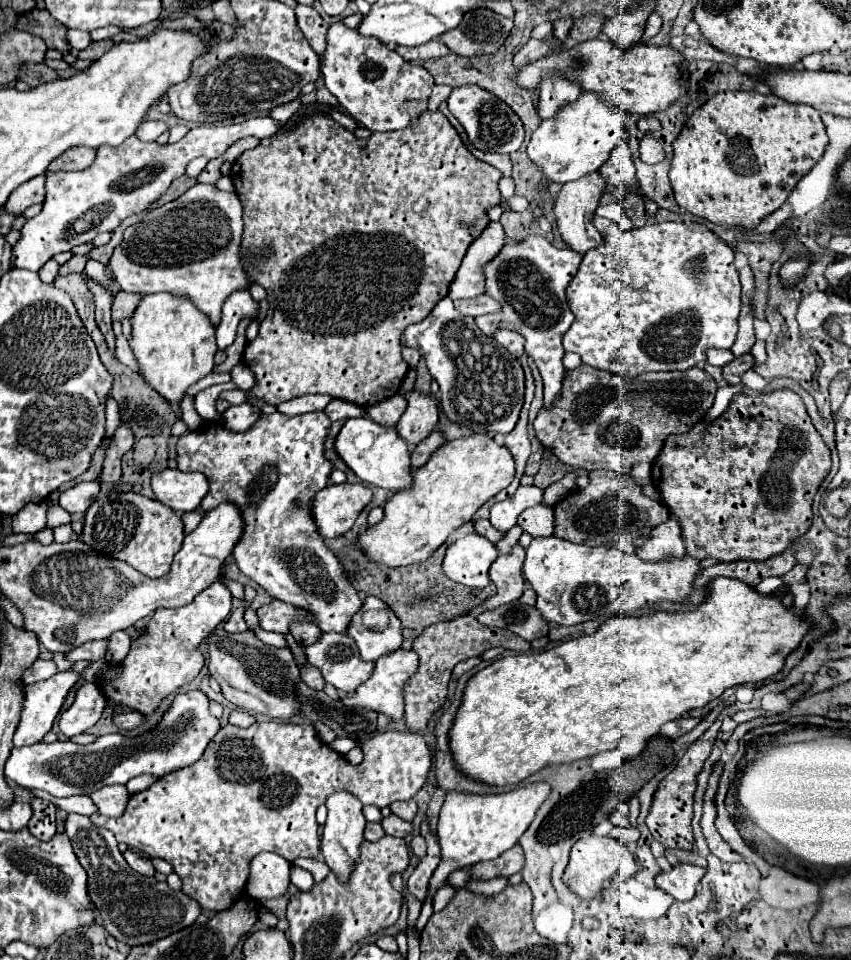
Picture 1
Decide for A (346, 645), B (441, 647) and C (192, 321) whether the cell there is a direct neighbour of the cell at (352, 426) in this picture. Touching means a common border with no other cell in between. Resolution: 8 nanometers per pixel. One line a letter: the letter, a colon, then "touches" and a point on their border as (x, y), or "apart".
A: apart
B: apart
C: apart

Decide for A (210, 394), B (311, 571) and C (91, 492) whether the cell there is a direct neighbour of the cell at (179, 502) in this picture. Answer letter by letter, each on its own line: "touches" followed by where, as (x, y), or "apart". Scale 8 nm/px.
A: apart
B: touches (206, 479)
C: apart

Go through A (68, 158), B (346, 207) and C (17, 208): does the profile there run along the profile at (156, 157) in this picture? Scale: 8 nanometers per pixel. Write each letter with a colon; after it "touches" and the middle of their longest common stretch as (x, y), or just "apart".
A: touches (79, 169)
B: touches (271, 135)
C: touches (45, 188)

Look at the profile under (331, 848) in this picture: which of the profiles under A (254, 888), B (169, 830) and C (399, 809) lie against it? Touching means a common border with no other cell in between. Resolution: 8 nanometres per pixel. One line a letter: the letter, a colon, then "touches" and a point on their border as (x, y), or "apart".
A: apart
B: touches (348, 791)
C: apart

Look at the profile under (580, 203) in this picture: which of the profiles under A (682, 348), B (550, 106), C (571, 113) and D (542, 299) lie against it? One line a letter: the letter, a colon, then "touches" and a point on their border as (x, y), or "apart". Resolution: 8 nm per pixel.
A: touches (595, 247)
B: apart
C: touches (578, 179)
D: touches (576, 251)

